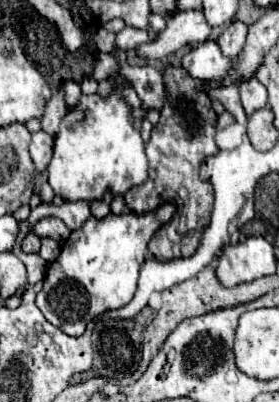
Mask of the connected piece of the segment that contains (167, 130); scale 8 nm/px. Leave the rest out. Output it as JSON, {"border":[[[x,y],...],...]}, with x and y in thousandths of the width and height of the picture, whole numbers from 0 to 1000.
{"border":[[[642,167],[642,177],[613,182],[591,201],[591,256],[577,266],[577,301],[548,316],[541,346],[520,356],[527,396],[534,396],[534,440],[520,455],[470,465],[448,480],[448,505],[484,530],[534,530],[563,520],[577,505],[613,495],[613,470],[627,475],[627,510],[642,520],[642,580],[649,580],[649,634],[670,639],[713,614],[720,570],[749,555],[756,515],[763,515],[763,470],[749,450],[713,440],[713,410],[735,391],[771,386],[785,371],[763,351],[778,316],[778,281],[763,276],[756,246],[735,221],[720,221],[720,201],[692,197],[670,172]]]}

